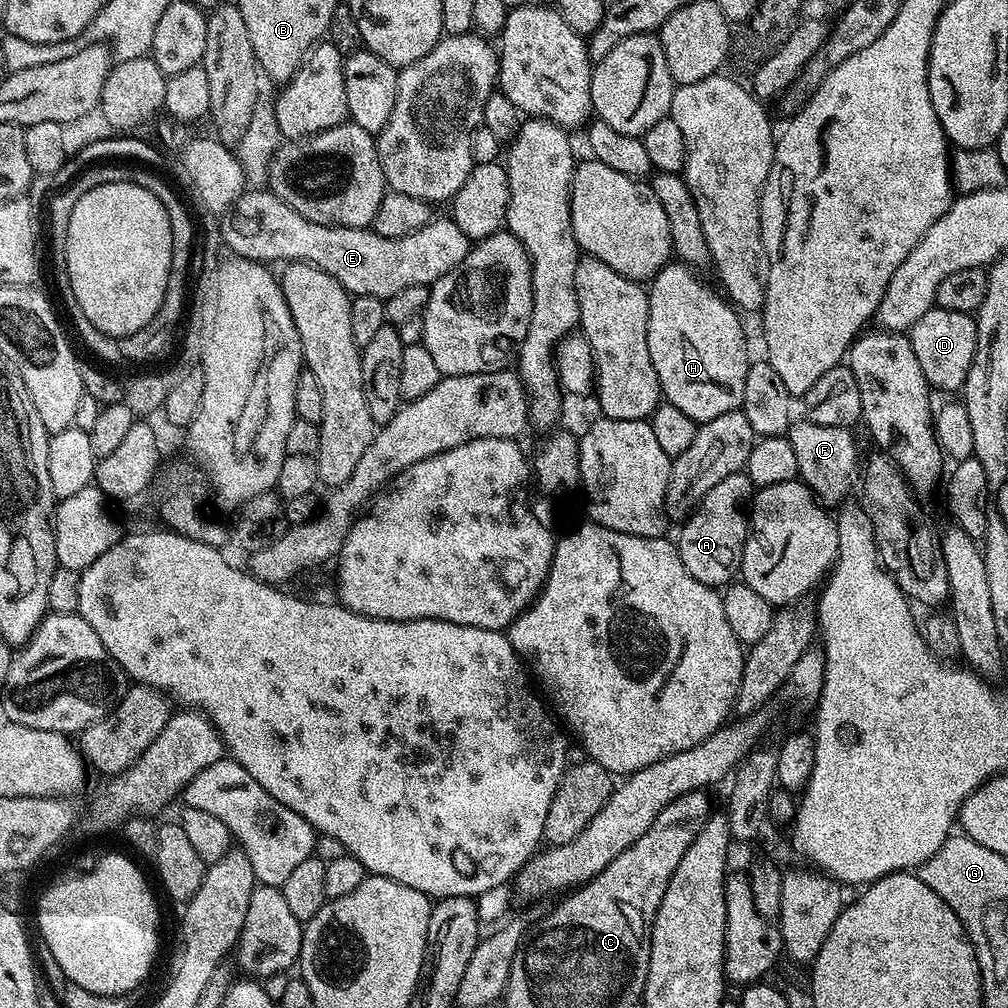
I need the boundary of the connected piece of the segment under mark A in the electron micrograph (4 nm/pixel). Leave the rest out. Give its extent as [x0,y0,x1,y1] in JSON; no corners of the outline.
[678,471,754,586]

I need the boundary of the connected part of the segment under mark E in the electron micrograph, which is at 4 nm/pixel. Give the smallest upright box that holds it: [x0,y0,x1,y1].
[219,190,470,301]

